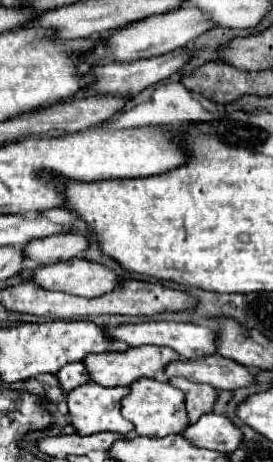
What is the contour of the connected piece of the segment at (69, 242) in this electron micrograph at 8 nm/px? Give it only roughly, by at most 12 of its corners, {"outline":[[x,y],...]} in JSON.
{"outline":[[83,233],[35,239],[23,247],[27,259],[59,263],[83,257]]}

